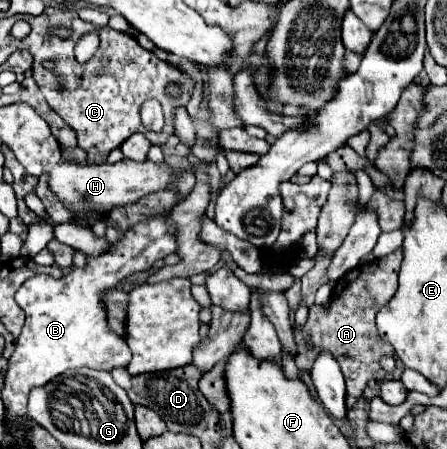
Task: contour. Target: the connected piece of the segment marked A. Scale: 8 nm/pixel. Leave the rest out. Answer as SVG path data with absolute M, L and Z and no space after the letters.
M397 249L373 263L361 263L359 267L343 275L343 279L339 279L327 307L311 305L307 323L293 329L297 343L295 363L299 370L310 371L315 357L321 351L331 351L345 375L349 407L363 395L363 389L371 379L373 381L385 379L385 371L379 363L381 357L395 357L395 349L389 343L385 343L377 333L375 315L383 305L389 303L389 299L397 291L397 273L401 267L401 259L403 251Z

